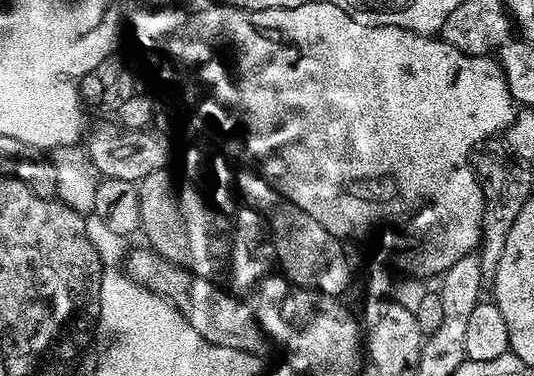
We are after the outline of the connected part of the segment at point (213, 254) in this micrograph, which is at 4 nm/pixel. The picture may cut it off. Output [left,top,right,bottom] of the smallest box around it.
[138,170,229,279]

